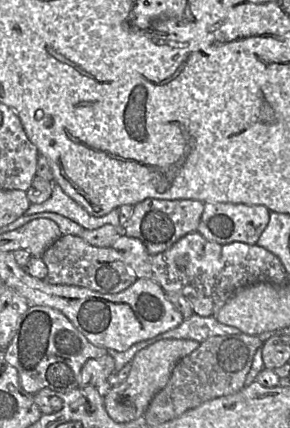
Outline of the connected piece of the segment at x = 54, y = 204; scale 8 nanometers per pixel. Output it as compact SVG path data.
M53 183L51 196L43 203L30 203L25 215L42 212L53 212L65 216L81 225L86 230L97 229L107 224L120 228L119 213L117 209L112 210L102 217L94 217L70 198L60 186L55 183Z

